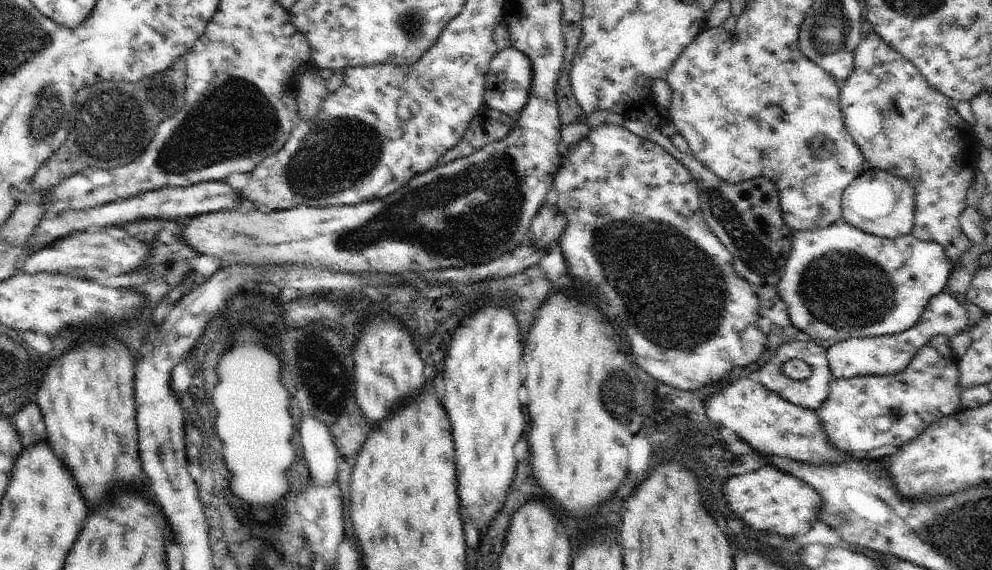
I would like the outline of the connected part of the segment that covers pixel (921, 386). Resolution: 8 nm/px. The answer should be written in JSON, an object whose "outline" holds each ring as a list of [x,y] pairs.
{"outline":[[[923,346],[909,362],[909,365],[898,374],[884,376],[858,376],[849,379],[832,379],[830,381],[830,396],[816,411],[821,418],[823,430],[836,449],[850,453],[870,452],[880,446],[905,445],[938,418],[955,415],[961,409],[961,394],[963,388],[959,385],[960,357],[952,350],[949,355],[943,355],[933,346]]]}

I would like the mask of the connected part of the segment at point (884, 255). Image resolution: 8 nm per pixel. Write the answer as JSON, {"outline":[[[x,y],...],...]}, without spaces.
{"outline":[[[842,217],[836,223],[832,223],[825,229],[808,229],[804,231],[795,231],[790,258],[787,260],[784,268],[784,274],[778,280],[779,298],[786,304],[789,312],[791,324],[808,333],[813,340],[830,340],[844,341],[846,338],[866,338],[879,337],[882,335],[893,335],[904,332],[910,327],[918,324],[918,319],[922,316],[926,304],[931,298],[947,290],[946,283],[952,273],[953,262],[946,256],[943,246],[932,241],[921,241],[915,236],[904,235],[898,238],[887,239],[876,235],[868,234],[855,226],[849,225]]]}

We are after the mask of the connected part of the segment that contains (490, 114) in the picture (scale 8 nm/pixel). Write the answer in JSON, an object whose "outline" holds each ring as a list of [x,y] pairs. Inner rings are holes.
{"outline":[[[484,108],[472,119],[462,138],[437,162],[442,166],[480,150],[487,144],[498,142],[516,128],[517,120],[494,108]]]}

